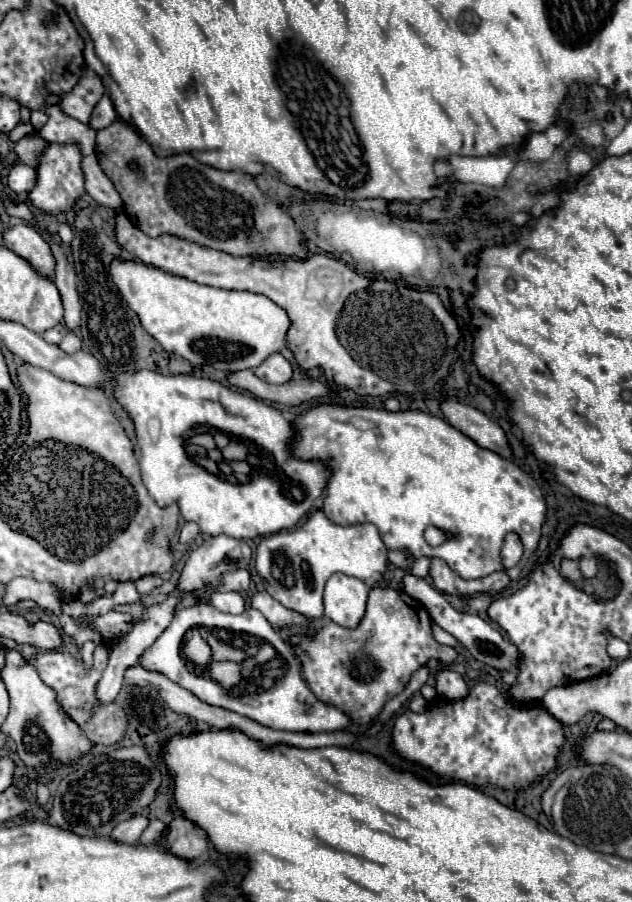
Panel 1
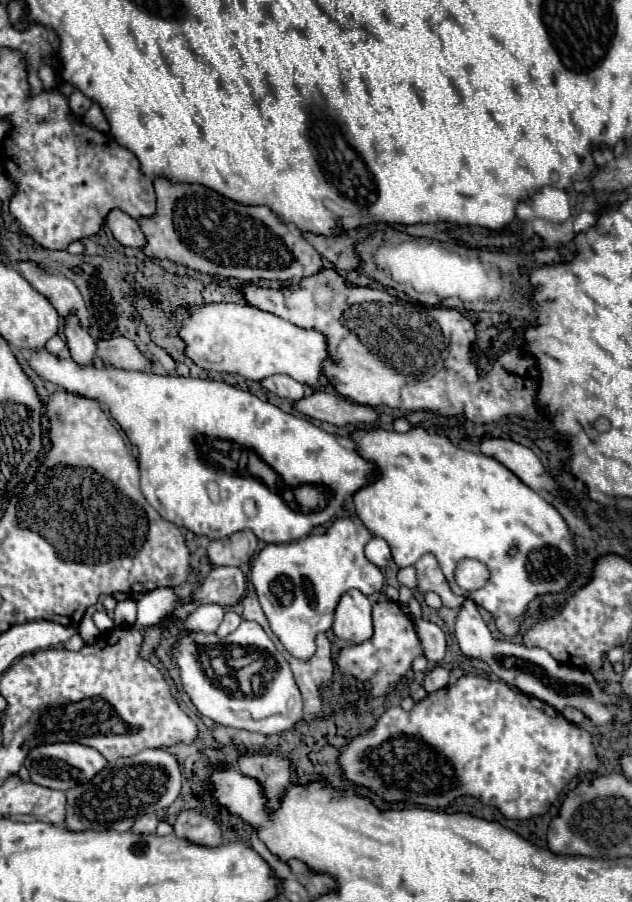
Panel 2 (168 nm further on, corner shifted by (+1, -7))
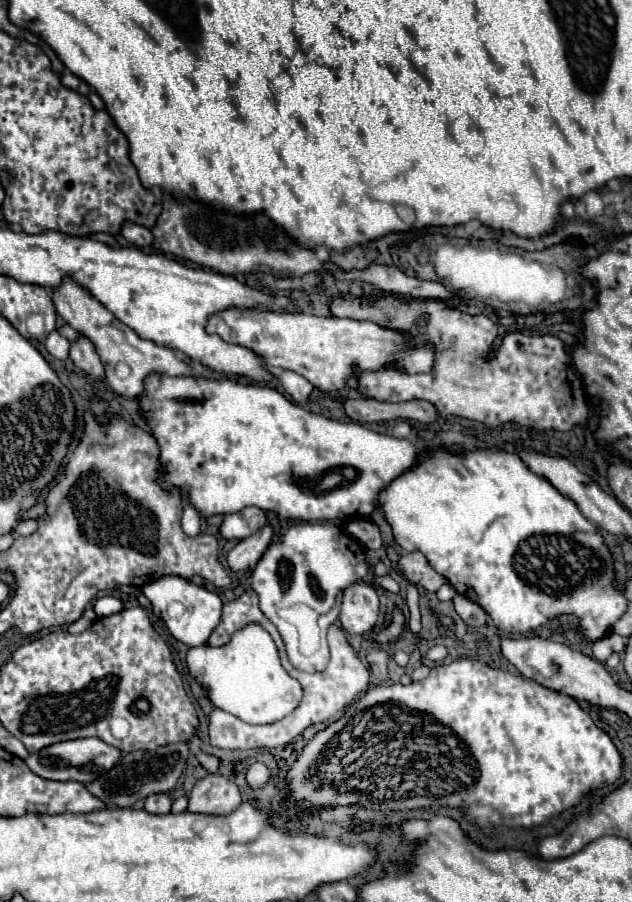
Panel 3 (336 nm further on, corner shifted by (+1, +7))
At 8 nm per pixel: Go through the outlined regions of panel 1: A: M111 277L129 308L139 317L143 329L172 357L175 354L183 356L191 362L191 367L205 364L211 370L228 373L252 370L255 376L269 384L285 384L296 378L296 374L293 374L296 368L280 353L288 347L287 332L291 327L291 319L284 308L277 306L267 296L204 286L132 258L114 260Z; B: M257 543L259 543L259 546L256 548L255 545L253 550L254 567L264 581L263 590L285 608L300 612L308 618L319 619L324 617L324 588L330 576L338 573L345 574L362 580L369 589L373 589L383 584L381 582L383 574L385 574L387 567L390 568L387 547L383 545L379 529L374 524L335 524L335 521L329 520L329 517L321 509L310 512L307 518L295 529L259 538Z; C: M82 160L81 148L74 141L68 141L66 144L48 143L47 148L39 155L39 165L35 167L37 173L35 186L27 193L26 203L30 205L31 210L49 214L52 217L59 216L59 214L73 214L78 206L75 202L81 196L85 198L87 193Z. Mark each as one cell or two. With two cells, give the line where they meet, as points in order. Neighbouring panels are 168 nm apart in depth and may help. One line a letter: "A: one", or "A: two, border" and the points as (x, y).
A: two, border (279, 353), (271, 353), (252, 370)
B: one
C: one

